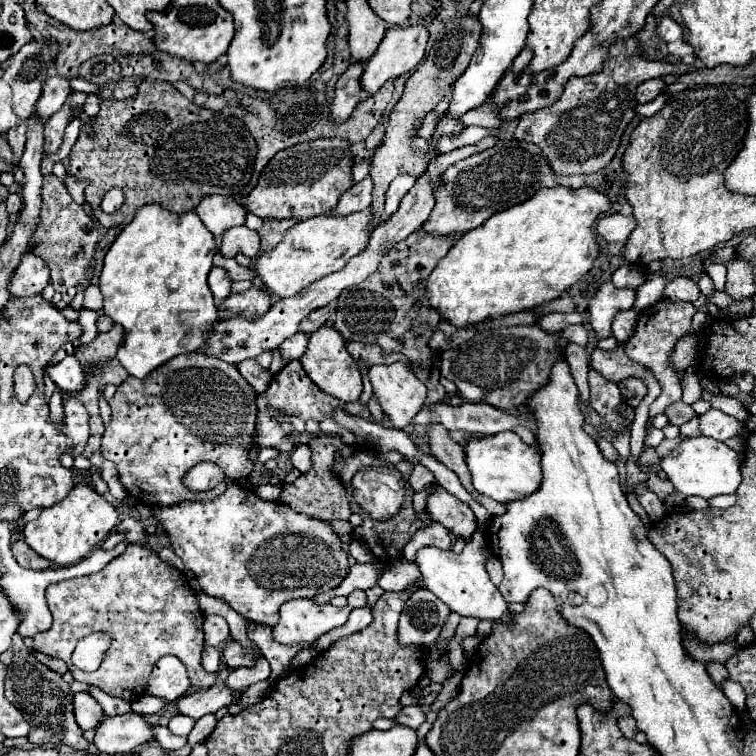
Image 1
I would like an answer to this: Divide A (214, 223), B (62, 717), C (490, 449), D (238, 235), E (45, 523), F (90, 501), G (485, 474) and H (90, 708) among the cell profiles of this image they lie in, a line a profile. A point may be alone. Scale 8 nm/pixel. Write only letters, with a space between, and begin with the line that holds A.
A
B
C G
D
E F
H

